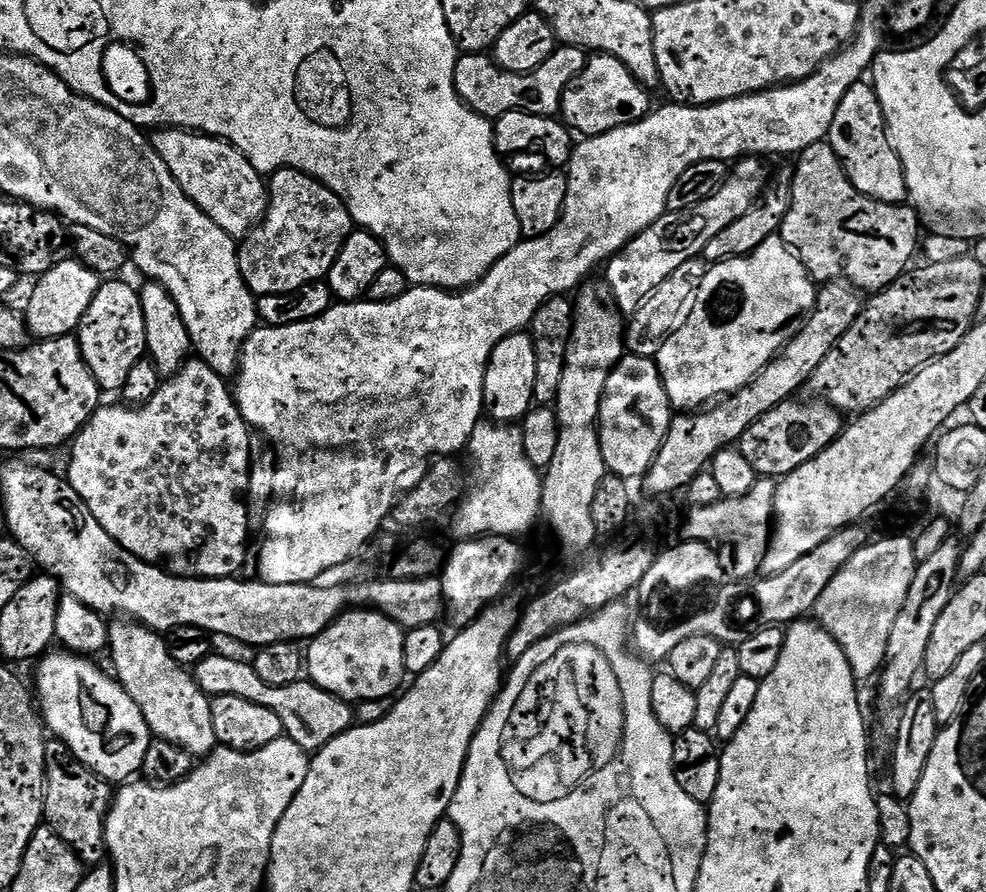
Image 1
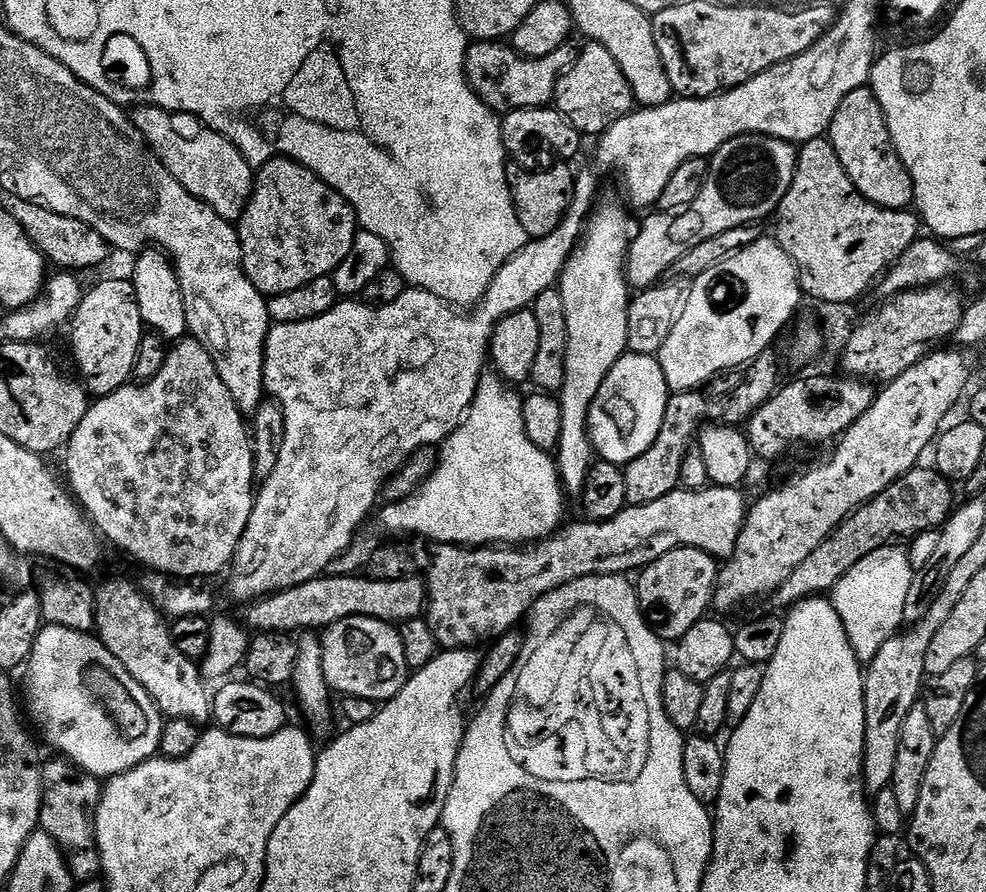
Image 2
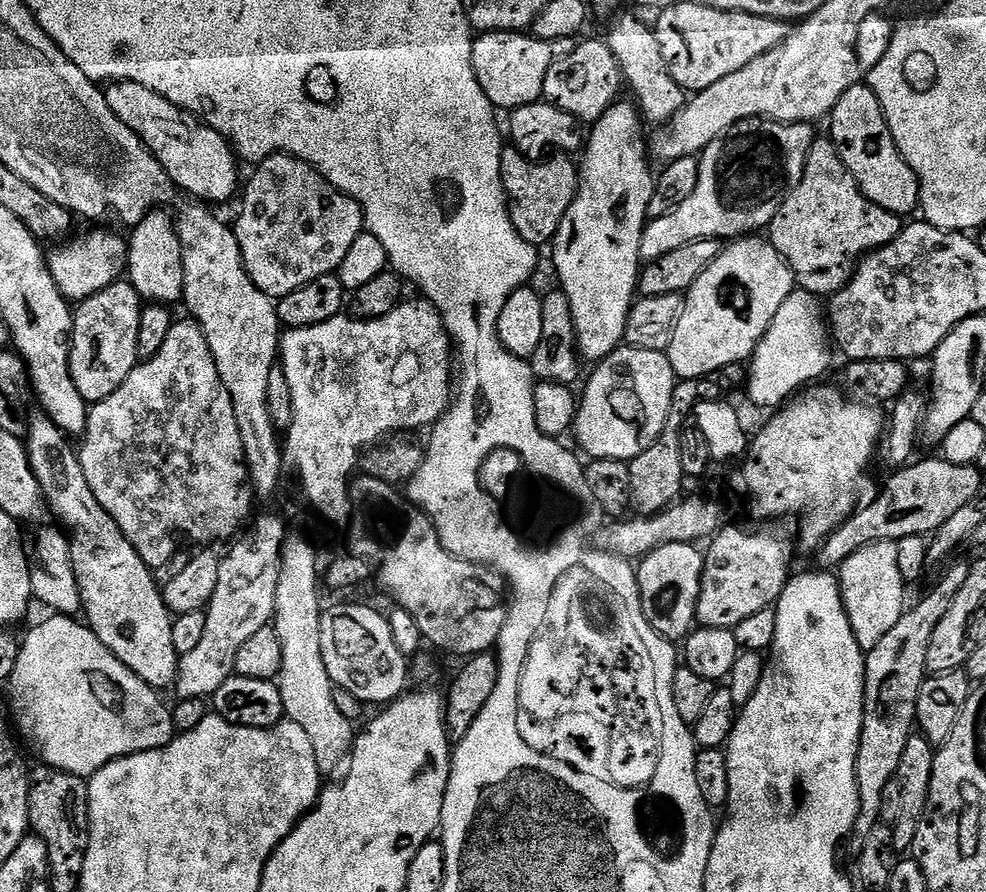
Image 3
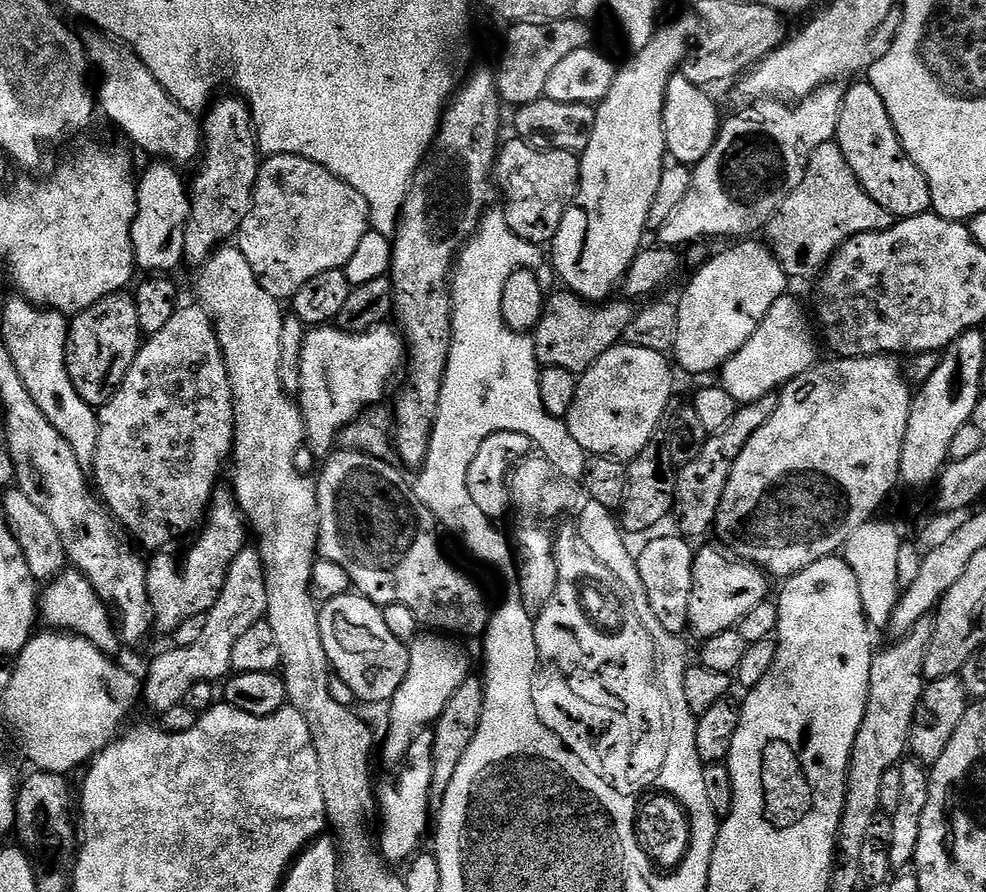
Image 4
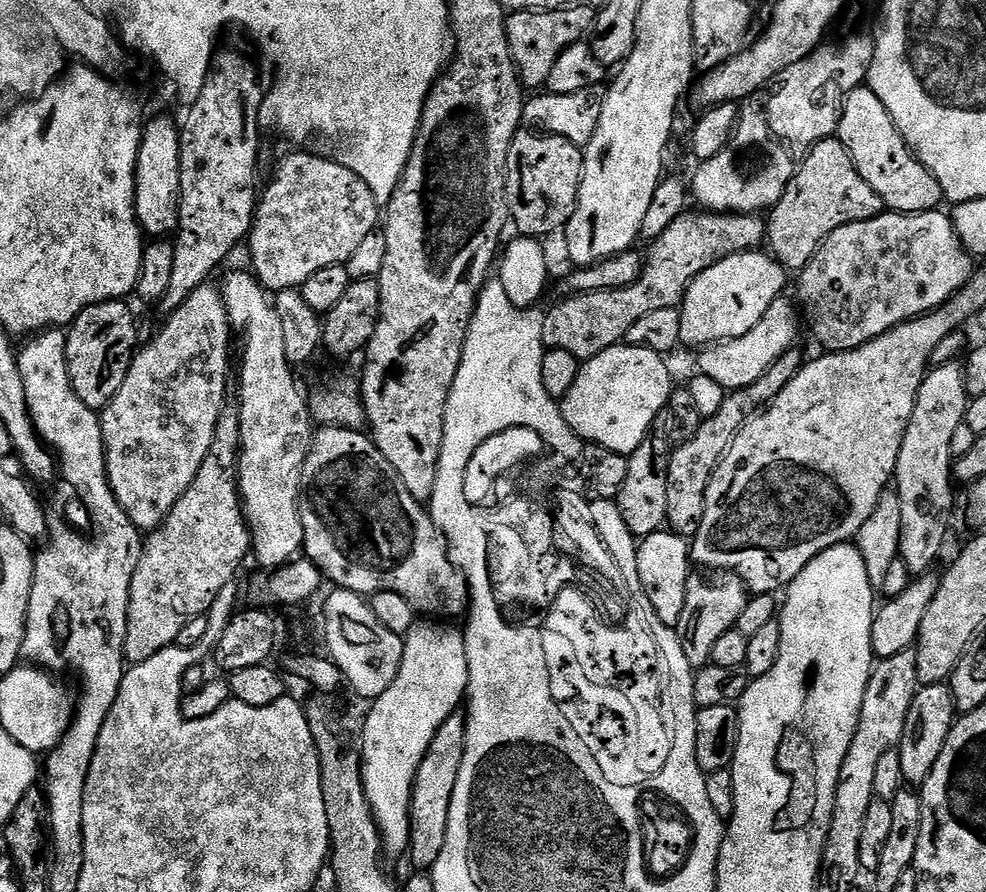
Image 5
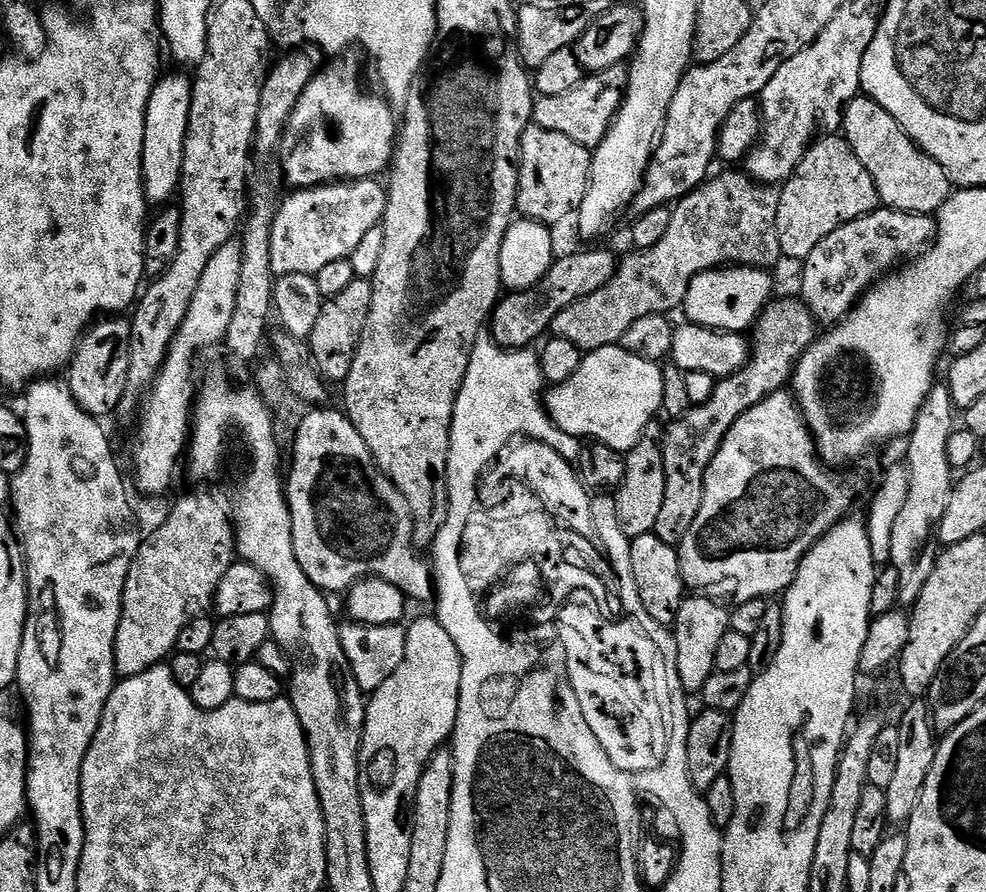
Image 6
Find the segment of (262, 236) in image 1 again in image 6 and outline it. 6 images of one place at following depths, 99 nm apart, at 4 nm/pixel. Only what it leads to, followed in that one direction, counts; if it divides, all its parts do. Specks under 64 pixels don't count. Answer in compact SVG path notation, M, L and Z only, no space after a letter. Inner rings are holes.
M376 178L367 180L349 180L347 182L329 182L316 188L301 188L289 191L279 201L279 208L274 218L270 234L270 258L272 270L276 276L286 274L306 274L315 276L322 266L330 262L347 260L354 254L354 249L362 243L362 238L369 230L381 227L384 211L388 205L388 194L383 183Z

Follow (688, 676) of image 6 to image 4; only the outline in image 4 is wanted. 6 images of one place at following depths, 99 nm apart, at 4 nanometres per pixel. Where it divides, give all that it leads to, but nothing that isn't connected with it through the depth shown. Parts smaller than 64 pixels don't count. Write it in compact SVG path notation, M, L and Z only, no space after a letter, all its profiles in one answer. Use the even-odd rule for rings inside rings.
M719 547L716 548L704 548L701 552L699 549L694 555L688 632L696 635L700 642L714 638L714 634L733 631L737 622L746 618L746 614L750 614L750 610L758 606L758 602L769 599L770 596L770 580L763 568L757 568L755 564L748 564L745 560L737 560Z

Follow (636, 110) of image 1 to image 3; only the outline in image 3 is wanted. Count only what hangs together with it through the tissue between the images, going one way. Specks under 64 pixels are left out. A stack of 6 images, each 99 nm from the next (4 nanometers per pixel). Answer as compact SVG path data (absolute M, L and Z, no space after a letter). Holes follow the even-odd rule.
M603 39L583 40L573 47L570 54L550 66L550 74L546 74L544 83L543 99L558 106L558 110L566 110L566 114L574 114L578 121L595 122L621 99L622 77L620 64L614 58L608 43Z

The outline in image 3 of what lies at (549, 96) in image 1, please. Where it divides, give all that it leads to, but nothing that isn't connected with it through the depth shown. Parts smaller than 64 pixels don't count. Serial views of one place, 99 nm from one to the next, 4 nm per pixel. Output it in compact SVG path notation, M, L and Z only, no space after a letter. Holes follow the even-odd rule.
M527 31L486 32L477 35L472 42L472 65L478 78L478 86L490 98L497 110L511 110L541 103L544 95L546 74L556 60L570 54L574 47L572 40L539 40Z

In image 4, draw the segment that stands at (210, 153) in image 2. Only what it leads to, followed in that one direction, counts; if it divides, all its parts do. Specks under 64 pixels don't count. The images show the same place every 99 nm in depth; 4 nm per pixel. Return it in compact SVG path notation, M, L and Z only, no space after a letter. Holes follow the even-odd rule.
M91 30L84 36L84 48L88 51L88 60L100 71L100 92L98 88L98 108L104 112L141 148L149 152L152 158L163 158L173 165L188 164L197 159L202 152L202 124L193 113L188 112L181 104L174 102L172 96L150 74L147 66L136 57L135 52L123 43L109 38L99 30Z

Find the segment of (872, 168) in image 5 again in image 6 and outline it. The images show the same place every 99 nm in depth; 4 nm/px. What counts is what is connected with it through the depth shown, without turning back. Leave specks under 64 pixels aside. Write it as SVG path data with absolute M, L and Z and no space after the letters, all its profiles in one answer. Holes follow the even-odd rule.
M858 94L844 108L842 135L854 154L858 154L858 162L870 170L870 178L874 178L883 207L932 216L952 195L954 185L946 170L942 170L930 154L923 152L908 137L906 130L902 130L902 126L898 126L898 122L868 96Z

